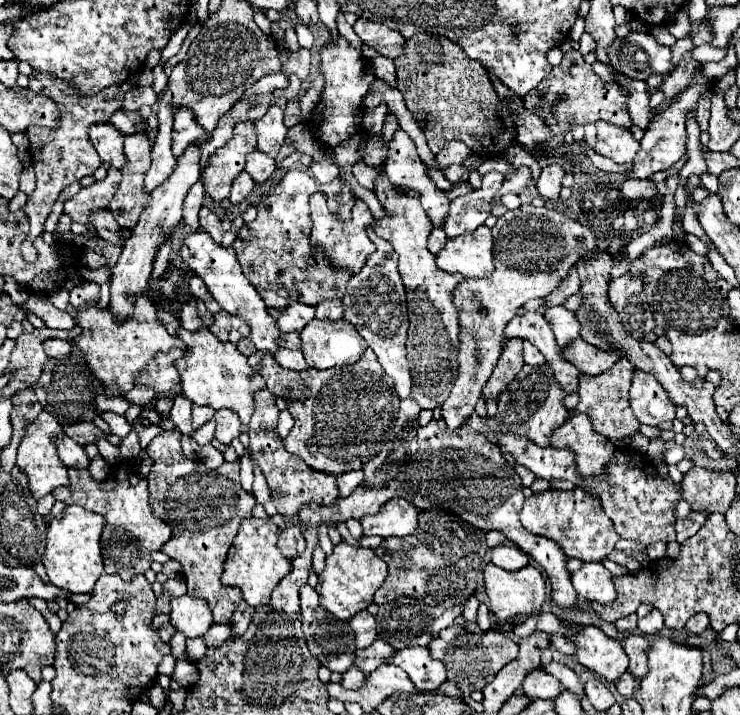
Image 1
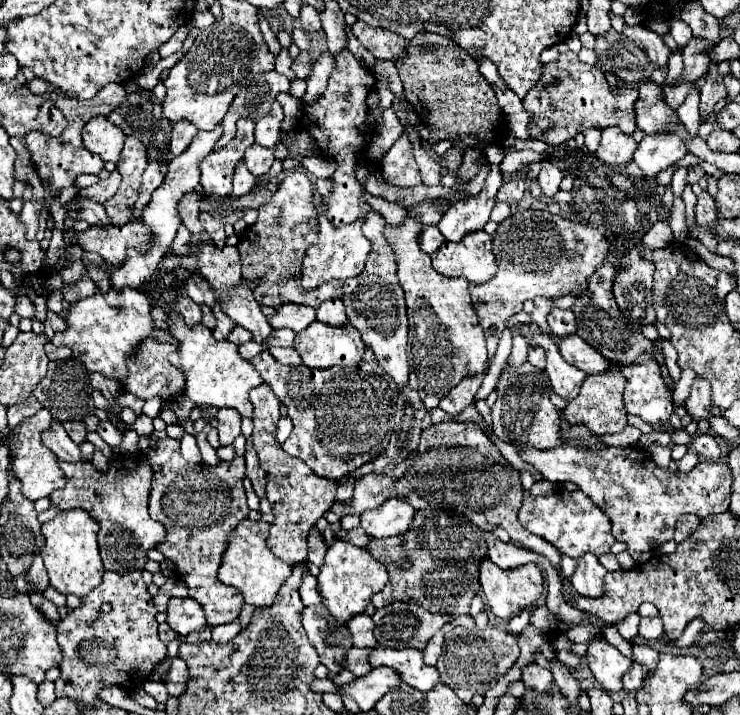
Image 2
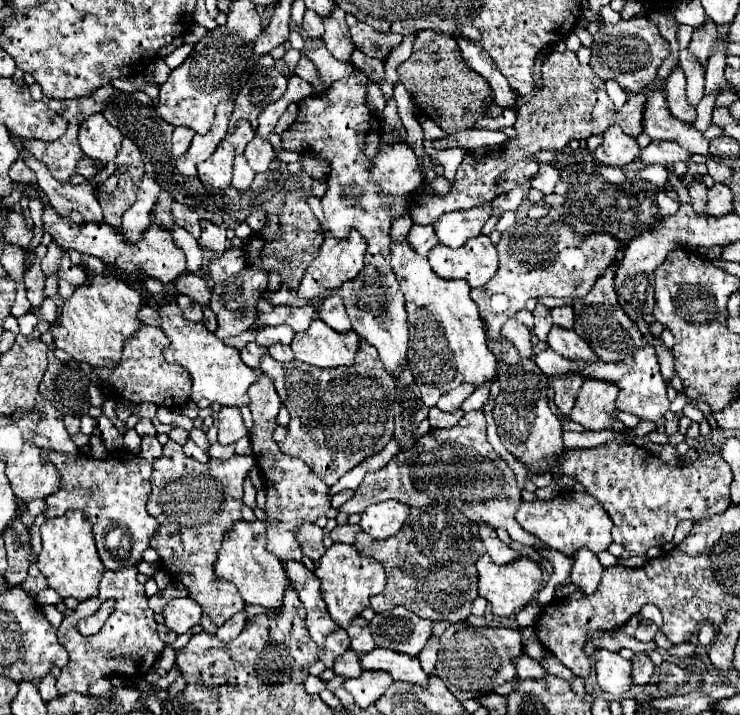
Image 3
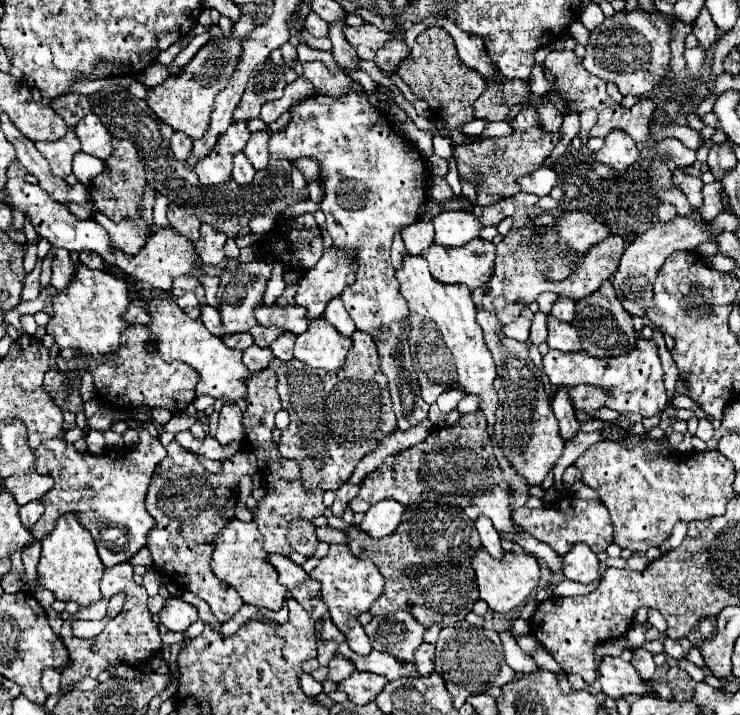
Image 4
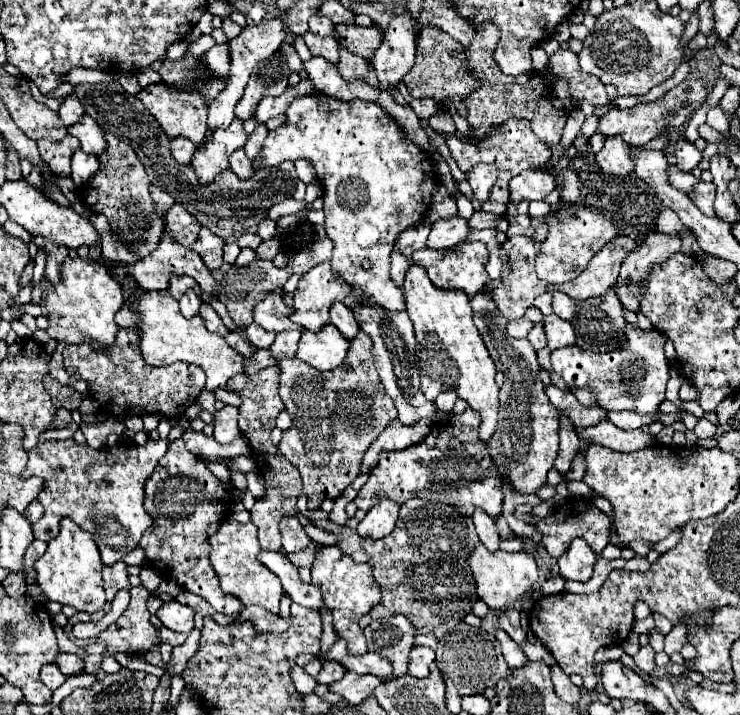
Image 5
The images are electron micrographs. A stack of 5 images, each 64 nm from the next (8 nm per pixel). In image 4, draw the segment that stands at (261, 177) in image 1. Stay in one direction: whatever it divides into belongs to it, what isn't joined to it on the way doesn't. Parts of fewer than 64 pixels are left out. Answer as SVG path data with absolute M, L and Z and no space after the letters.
M260 130L260 132L254 132L248 140L248 144L244 146L244 154L246 158L250 160L250 164L256 168L256 170L262 170L266 168L268 160L270 160L270 152L268 152L268 132L266 130Z

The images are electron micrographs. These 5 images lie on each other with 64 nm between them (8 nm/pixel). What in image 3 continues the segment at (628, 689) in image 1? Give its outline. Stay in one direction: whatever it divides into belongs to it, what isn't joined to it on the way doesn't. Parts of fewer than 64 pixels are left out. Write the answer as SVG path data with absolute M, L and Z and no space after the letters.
M636 654L632 658L632 680L634 680L634 686L646 686L652 676L654 676L654 664L644 656L644 654Z

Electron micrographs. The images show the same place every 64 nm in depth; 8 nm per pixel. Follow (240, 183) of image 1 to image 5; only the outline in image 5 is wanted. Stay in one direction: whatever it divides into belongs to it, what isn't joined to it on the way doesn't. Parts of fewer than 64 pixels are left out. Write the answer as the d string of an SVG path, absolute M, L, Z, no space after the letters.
M236 150L232 154L232 160L230 160L230 170L240 178L240 180L248 180L252 178L254 174L254 168L252 168L252 162L248 160L248 156L244 154L244 150Z

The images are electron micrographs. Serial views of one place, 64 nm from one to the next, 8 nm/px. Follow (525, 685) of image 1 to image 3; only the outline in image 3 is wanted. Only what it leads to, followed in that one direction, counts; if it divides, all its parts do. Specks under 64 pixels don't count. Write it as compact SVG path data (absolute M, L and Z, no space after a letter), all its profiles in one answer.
M520 656L520 660L516 660L516 668L518 668L518 678L520 680L544 680L548 676L548 672L544 670L544 666L536 660L532 660L530 656Z

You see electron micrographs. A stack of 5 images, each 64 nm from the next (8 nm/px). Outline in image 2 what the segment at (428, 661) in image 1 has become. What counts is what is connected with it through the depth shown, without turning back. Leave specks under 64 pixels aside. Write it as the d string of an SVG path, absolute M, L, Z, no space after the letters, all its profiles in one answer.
M380 648L370 656L372 666L388 666L400 672L402 680L420 692L432 690L440 682L440 672L436 666L424 662L424 652L418 648Z

